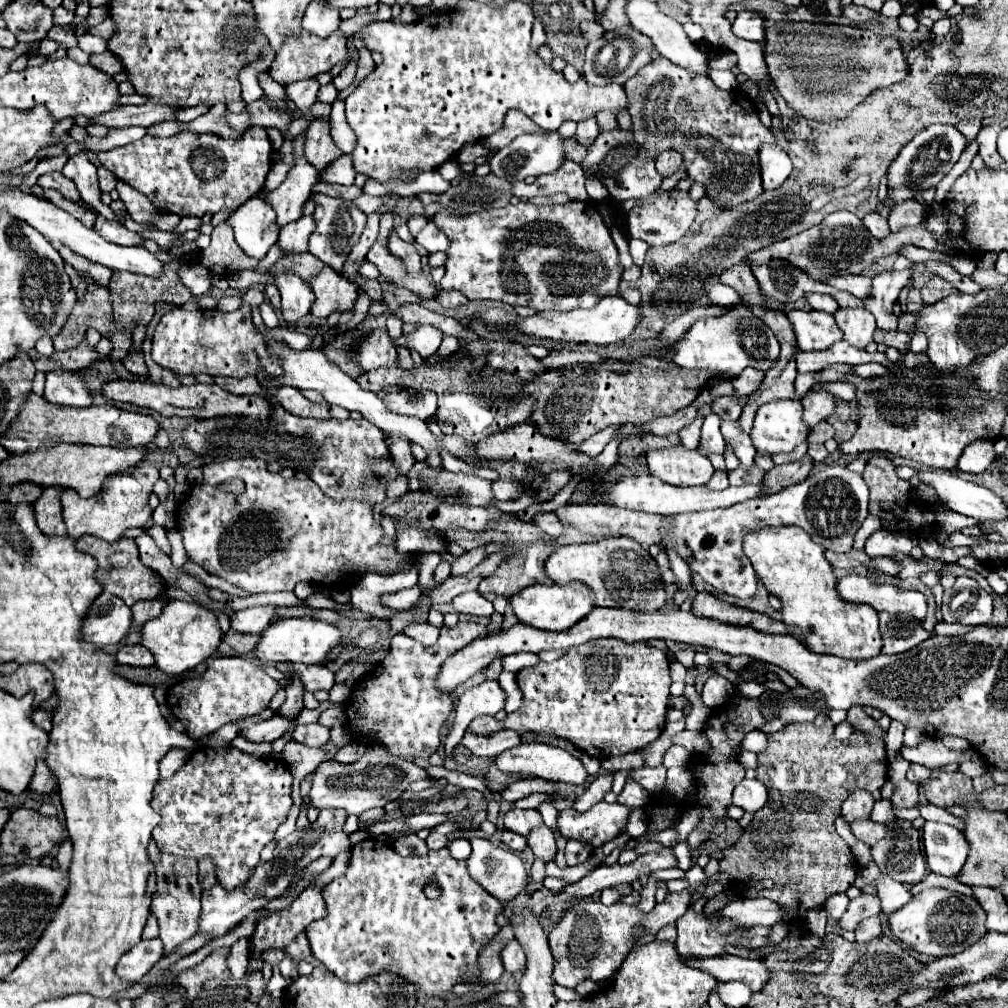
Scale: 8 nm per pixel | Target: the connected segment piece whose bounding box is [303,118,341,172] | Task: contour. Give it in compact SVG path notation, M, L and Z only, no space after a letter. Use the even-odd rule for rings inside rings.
M317 118L311 122L307 134L305 134L305 150L307 162L313 162L315 170L325 170L325 166L341 156L341 150L335 146L331 136L327 134L327 122L323 118Z

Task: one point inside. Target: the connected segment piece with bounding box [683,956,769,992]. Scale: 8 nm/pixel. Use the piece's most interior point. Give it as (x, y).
(752, 972)

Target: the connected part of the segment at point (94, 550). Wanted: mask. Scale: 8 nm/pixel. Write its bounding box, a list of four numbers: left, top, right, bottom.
[75,536,165,606]

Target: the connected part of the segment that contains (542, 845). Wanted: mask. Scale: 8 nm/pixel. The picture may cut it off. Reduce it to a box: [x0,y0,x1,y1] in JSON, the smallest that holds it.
[527,826,557,862]

